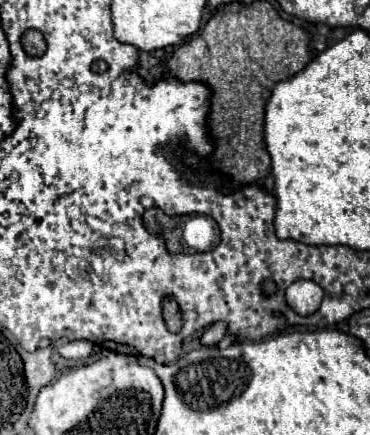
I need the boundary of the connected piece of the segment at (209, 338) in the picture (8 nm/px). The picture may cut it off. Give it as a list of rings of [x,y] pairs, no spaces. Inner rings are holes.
[[[215,322],[211,328],[207,328],[201,336],[201,344],[205,346],[213,346],[213,344],[219,344],[227,334],[227,324],[225,322]]]

